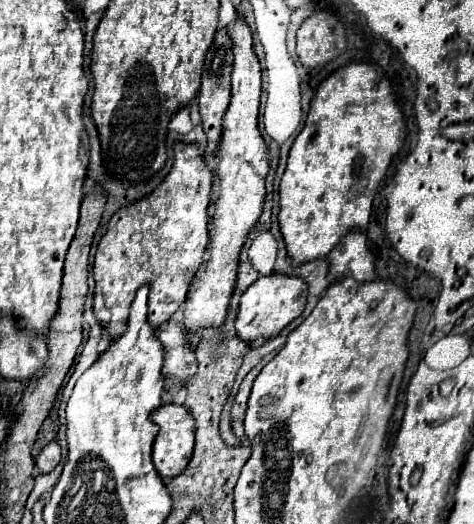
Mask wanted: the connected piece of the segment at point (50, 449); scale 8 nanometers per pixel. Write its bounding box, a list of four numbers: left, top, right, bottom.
[36,441,62,473]

